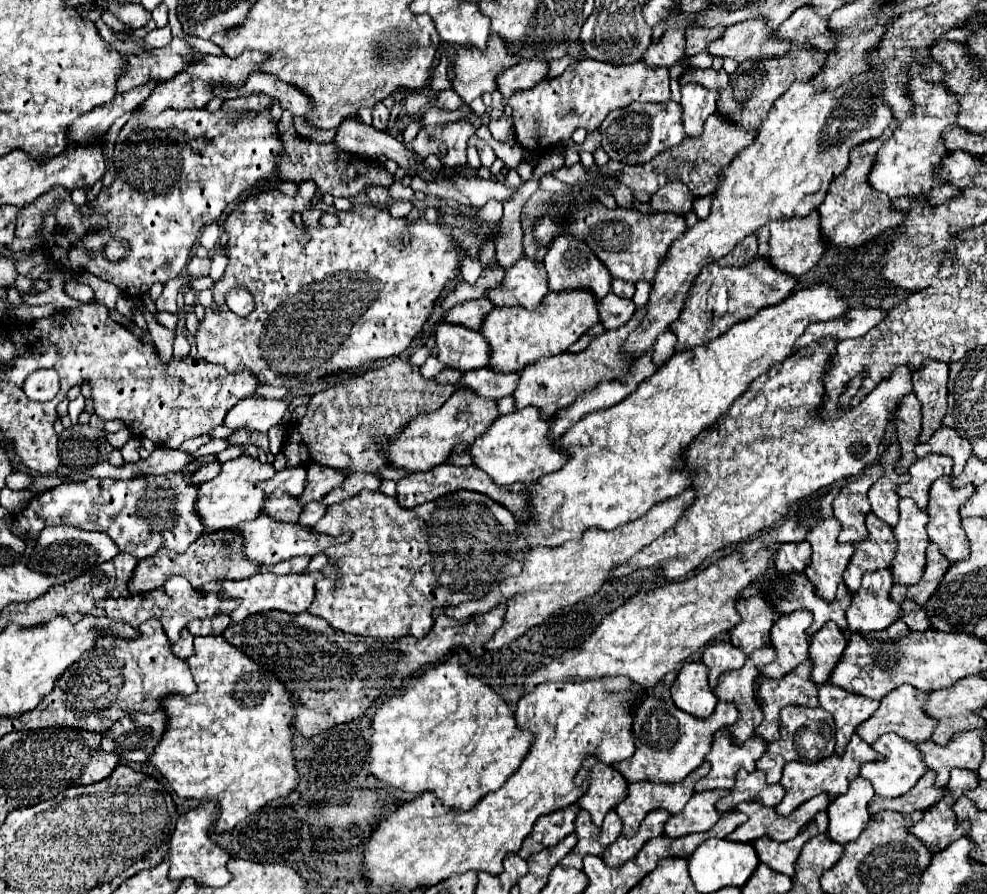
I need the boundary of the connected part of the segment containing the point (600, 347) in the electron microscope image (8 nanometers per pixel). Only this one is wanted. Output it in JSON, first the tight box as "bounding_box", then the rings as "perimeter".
{"bounding_box":[513,308,645,418],"perimeter":[[[639,308],[635,312],[635,316],[625,326],[595,336],[591,340],[591,344],[579,354],[563,352],[563,354],[557,354],[557,356],[549,356],[549,358],[541,358],[541,360],[529,362],[521,370],[519,384],[517,384],[515,392],[513,392],[515,410],[527,408],[527,406],[535,406],[535,408],[539,408],[543,418],[549,418],[555,412],[559,412],[561,408],[567,408],[569,404],[573,404],[573,400],[581,392],[587,392],[589,388],[593,388],[603,378],[617,378],[617,376],[623,376],[625,372],[629,372],[629,368],[633,366],[635,360],[629,360],[627,356],[623,356],[621,354],[621,346],[627,340],[629,332],[637,326],[637,322],[641,322],[643,316],[645,316],[645,308]]]}

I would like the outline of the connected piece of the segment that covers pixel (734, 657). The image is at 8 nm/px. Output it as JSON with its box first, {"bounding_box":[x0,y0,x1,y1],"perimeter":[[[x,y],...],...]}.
{"bounding_box":[701,642,747,690],"perimeter":[[[715,642],[715,644],[707,646],[701,662],[709,668],[709,686],[715,690],[719,676],[723,672],[741,668],[745,664],[745,660],[747,660],[747,654],[729,642]]]}

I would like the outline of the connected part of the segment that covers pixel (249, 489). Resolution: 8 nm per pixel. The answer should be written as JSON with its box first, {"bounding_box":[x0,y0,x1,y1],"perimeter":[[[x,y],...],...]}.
{"bounding_box":[195,456,275,534],"perimeter":[[[247,456],[221,464],[221,470],[213,480],[201,482],[197,486],[195,512],[203,524],[203,532],[211,534],[211,532],[219,532],[219,530],[229,530],[239,522],[255,520],[261,512],[261,500],[265,498],[263,490],[259,490],[255,484],[259,480],[271,478],[273,474],[275,474],[273,464],[269,464],[269,462],[261,464],[259,460],[253,460]]]}

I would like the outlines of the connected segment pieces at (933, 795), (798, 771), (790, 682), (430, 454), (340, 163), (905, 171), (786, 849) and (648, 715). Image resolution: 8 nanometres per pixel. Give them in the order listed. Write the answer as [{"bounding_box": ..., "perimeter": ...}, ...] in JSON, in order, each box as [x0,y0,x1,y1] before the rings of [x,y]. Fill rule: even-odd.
[{"bounding_box":[869,772,945,814],"perimeter":[[[925,772],[919,780],[919,784],[913,786],[913,790],[909,790],[905,796],[899,796],[897,800],[885,800],[881,796],[873,796],[873,800],[869,802],[869,814],[877,814],[881,810],[893,810],[899,814],[911,814],[915,810],[927,810],[933,804],[937,804],[943,796],[945,790],[941,788],[933,788],[933,780],[935,780],[935,772]]]},{"bounding_box":[775,734,881,816],"perimeter":[[[853,734],[843,758],[841,756],[829,756],[829,758],[823,758],[823,760],[813,762],[813,764],[805,764],[805,762],[789,762],[789,764],[785,764],[783,778],[779,780],[779,784],[785,788],[785,798],[781,800],[781,804],[775,806],[775,812],[779,816],[789,816],[797,806],[801,806],[809,798],[813,798],[817,794],[823,794],[823,792],[831,800],[845,794],[845,788],[849,786],[849,780],[857,778],[861,764],[873,762],[873,760],[881,760],[881,754],[873,752],[873,748],[867,742],[863,742],[857,734]]]},{"bounding_box":[755,660,817,742],"perimeter":[[[809,660],[801,662],[793,672],[785,674],[779,680],[759,678],[757,680],[757,698],[763,710],[763,722],[755,728],[755,738],[765,742],[775,742],[779,736],[779,710],[797,704],[807,708],[817,708],[817,686],[809,680],[811,664]]]},{"bounding_box":[383,388,499,472],"perimeter":[[[467,388],[455,390],[455,394],[447,400],[445,406],[411,420],[399,432],[399,436],[391,444],[387,444],[383,456],[389,462],[389,466],[393,466],[393,468],[401,468],[407,472],[429,470],[433,466],[447,462],[447,458],[457,442],[471,444],[477,436],[481,436],[481,432],[485,432],[485,428],[489,428],[489,424],[493,424],[493,420],[497,416],[499,416],[499,412],[497,412],[495,400],[481,398]]]},{"bounding_box":[277,112,397,198],"perimeter":[[[283,112],[283,116],[277,122],[277,132],[281,140],[285,142],[285,148],[281,156],[277,158],[277,180],[281,182],[303,182],[313,180],[317,184],[317,196],[331,194],[331,196],[345,196],[353,198],[359,192],[363,192],[369,184],[383,184],[391,186],[397,179],[393,174],[387,172],[383,166],[373,166],[369,160],[361,156],[353,156],[349,152],[339,150],[333,142],[305,142],[295,134],[293,128],[293,116],[291,112]]]},{"bounding_box":[867,64,961,206],"perimeter":[[[913,64],[909,70],[911,72],[909,72],[909,80],[905,82],[905,90],[915,110],[905,122],[901,122],[895,128],[893,136],[879,148],[873,168],[867,176],[867,182],[873,190],[885,192],[889,198],[923,194],[927,196],[931,206],[937,206],[961,194],[957,192],[957,188],[949,188],[949,184],[939,184],[937,180],[933,180],[935,166],[941,164],[941,160],[947,156],[947,150],[941,140],[941,132],[945,130],[947,124],[953,124],[953,116],[957,116],[957,100],[953,100],[953,96],[949,96],[949,92],[945,92],[941,84],[923,82],[919,76],[923,68],[919,64]],[[913,116],[915,116],[915,122],[911,122]]]},{"bounding_box":[751,820,827,878],"perimeter":[[[813,820],[811,824],[807,824],[793,840],[787,840],[787,842],[781,842],[777,844],[775,840],[767,840],[765,836],[759,838],[759,840],[753,840],[751,846],[755,848],[757,852],[757,858],[767,864],[769,868],[781,872],[781,874],[787,874],[789,878],[793,878],[793,872],[795,872],[795,862],[797,862],[797,852],[801,852],[799,848],[803,848],[803,844],[825,832],[825,826],[827,822],[825,820]]]},{"bounding_box":[613,694,737,784],"perimeter":[[[653,694],[641,696],[637,706],[633,708],[633,738],[635,738],[635,754],[625,760],[613,764],[617,772],[625,776],[627,782],[661,782],[661,784],[677,784],[689,772],[699,768],[705,754],[709,752],[709,744],[717,730],[737,722],[737,708],[733,704],[719,702],[715,712],[709,718],[695,718],[679,710],[673,702],[661,700]]]}]

